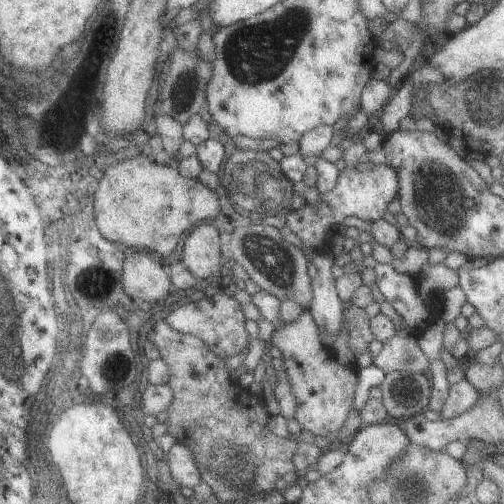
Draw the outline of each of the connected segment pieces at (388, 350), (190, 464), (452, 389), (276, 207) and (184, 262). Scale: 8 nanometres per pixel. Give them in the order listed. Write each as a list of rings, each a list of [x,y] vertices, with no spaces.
[[[397,331],[382,342],[382,348],[372,363],[385,374],[391,371],[423,373],[428,368],[428,361],[415,336]]]
[[[175,442],[165,453],[171,480],[179,486],[194,487],[200,481],[200,472],[192,451],[183,443]]]
[[[464,378],[455,384],[449,385],[438,418],[452,419],[463,414],[466,410],[471,410],[479,395],[480,392]]]
[[[236,149],[224,160],[219,170],[218,184],[224,188],[225,196],[239,215],[256,222],[268,215],[277,215],[280,209],[290,205],[295,190],[292,183],[279,168],[278,162],[269,157],[267,151]]]
[[[211,224],[200,225],[183,242],[179,265],[196,279],[206,279],[221,265],[224,250],[218,243],[219,231]]]

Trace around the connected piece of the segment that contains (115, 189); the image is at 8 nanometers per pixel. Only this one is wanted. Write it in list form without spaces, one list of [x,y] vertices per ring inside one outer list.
[[[135,155],[105,168],[93,194],[95,226],[105,240],[157,252],[164,257],[196,220],[219,214],[217,200],[215,191],[203,186],[196,178],[183,178],[174,164],[154,164],[145,155]]]

